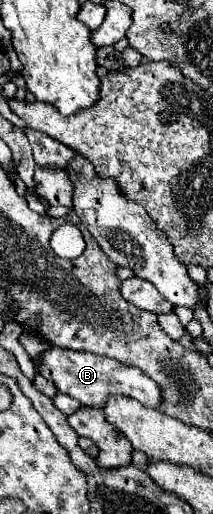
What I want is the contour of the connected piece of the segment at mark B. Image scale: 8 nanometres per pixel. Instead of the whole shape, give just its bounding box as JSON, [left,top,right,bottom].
[40,347,162,409]

